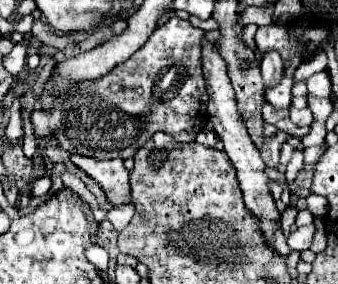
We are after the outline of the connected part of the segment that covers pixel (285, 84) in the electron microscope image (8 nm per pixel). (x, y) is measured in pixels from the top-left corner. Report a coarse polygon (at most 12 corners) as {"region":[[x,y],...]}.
{"region":[[300,59],[284,71],[282,83],[266,91],[276,109],[290,107],[292,75]]}

